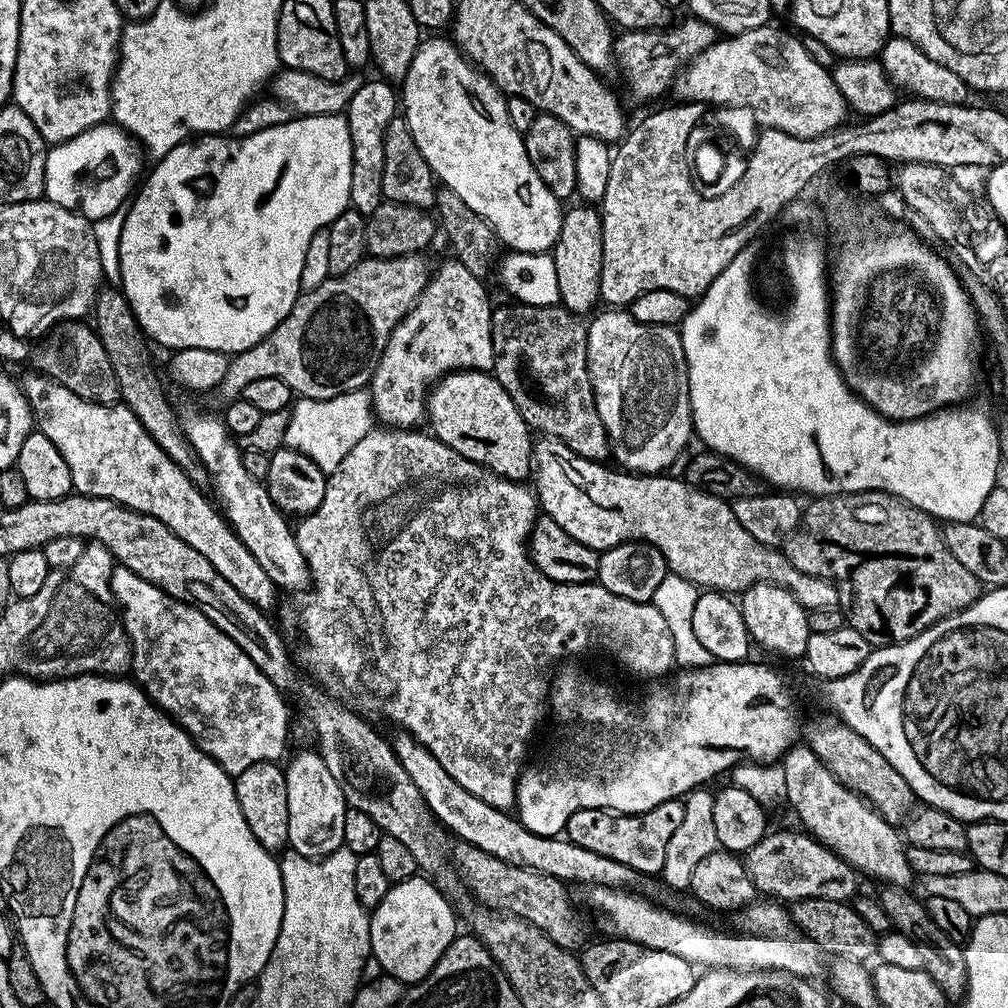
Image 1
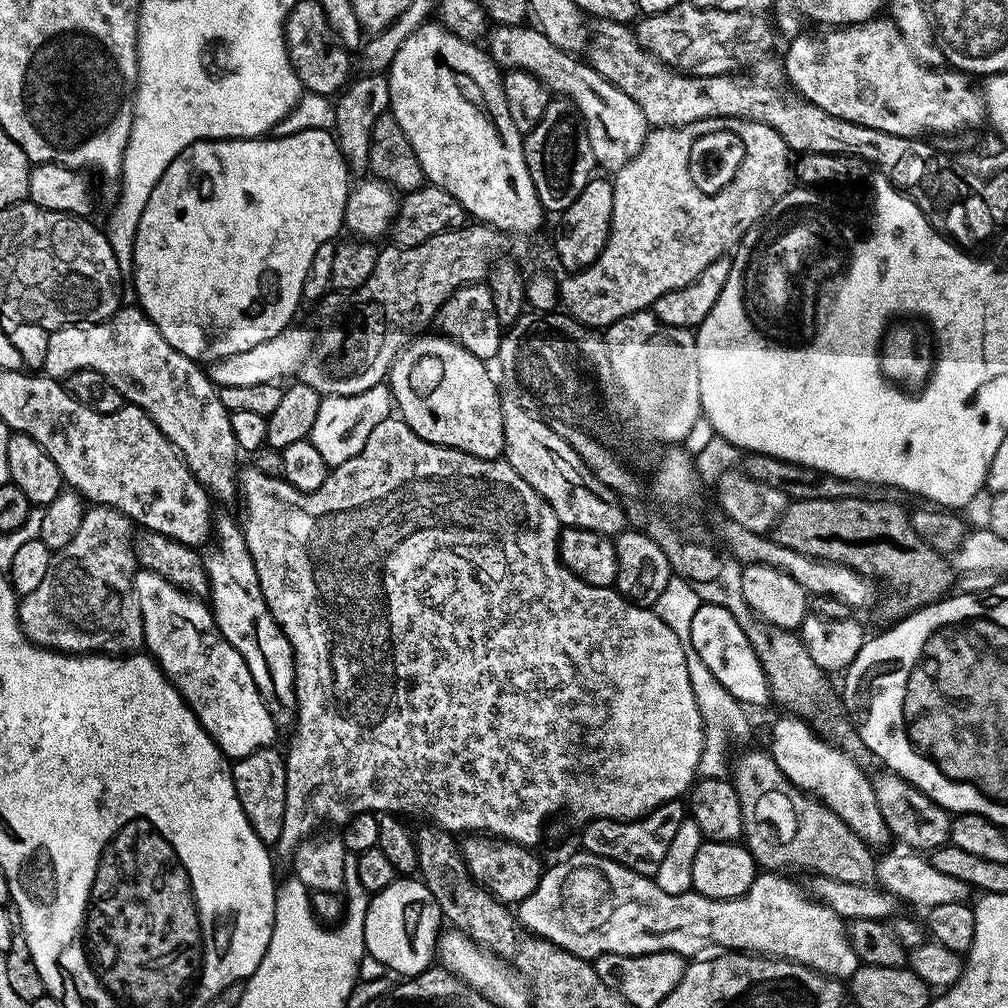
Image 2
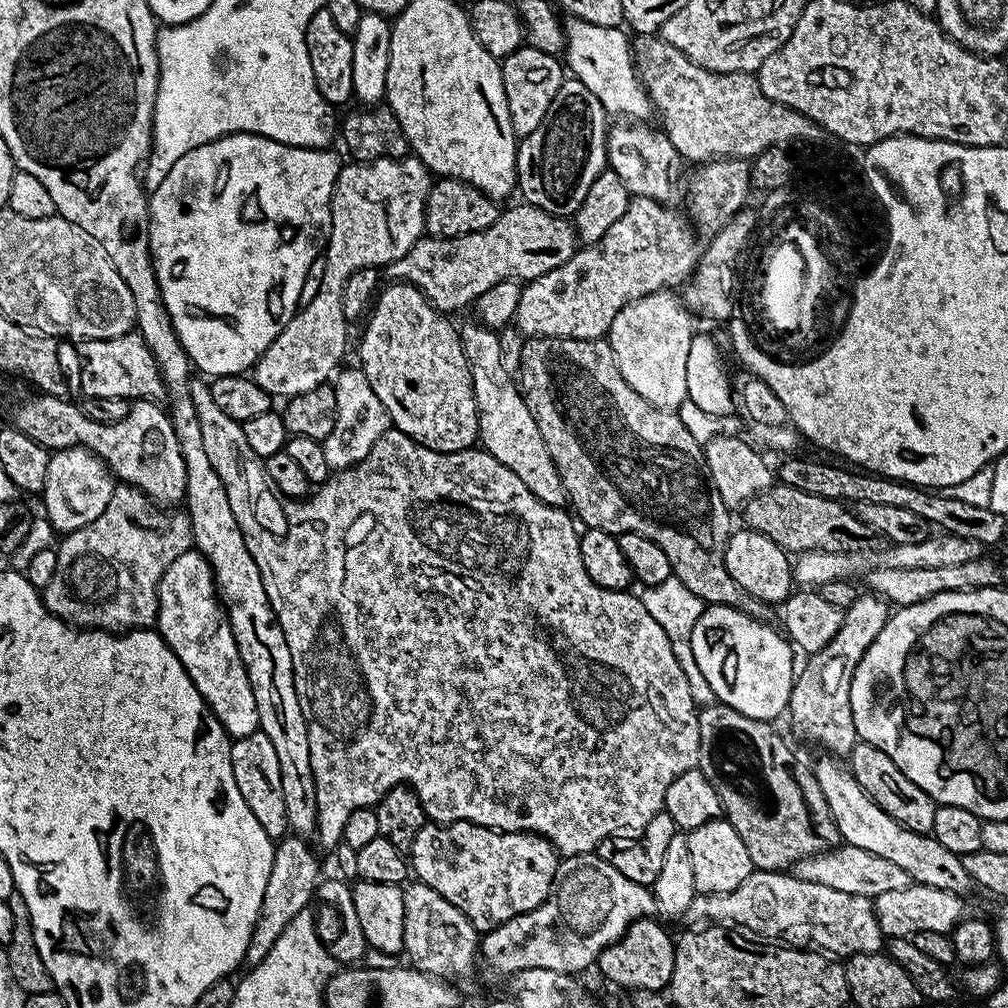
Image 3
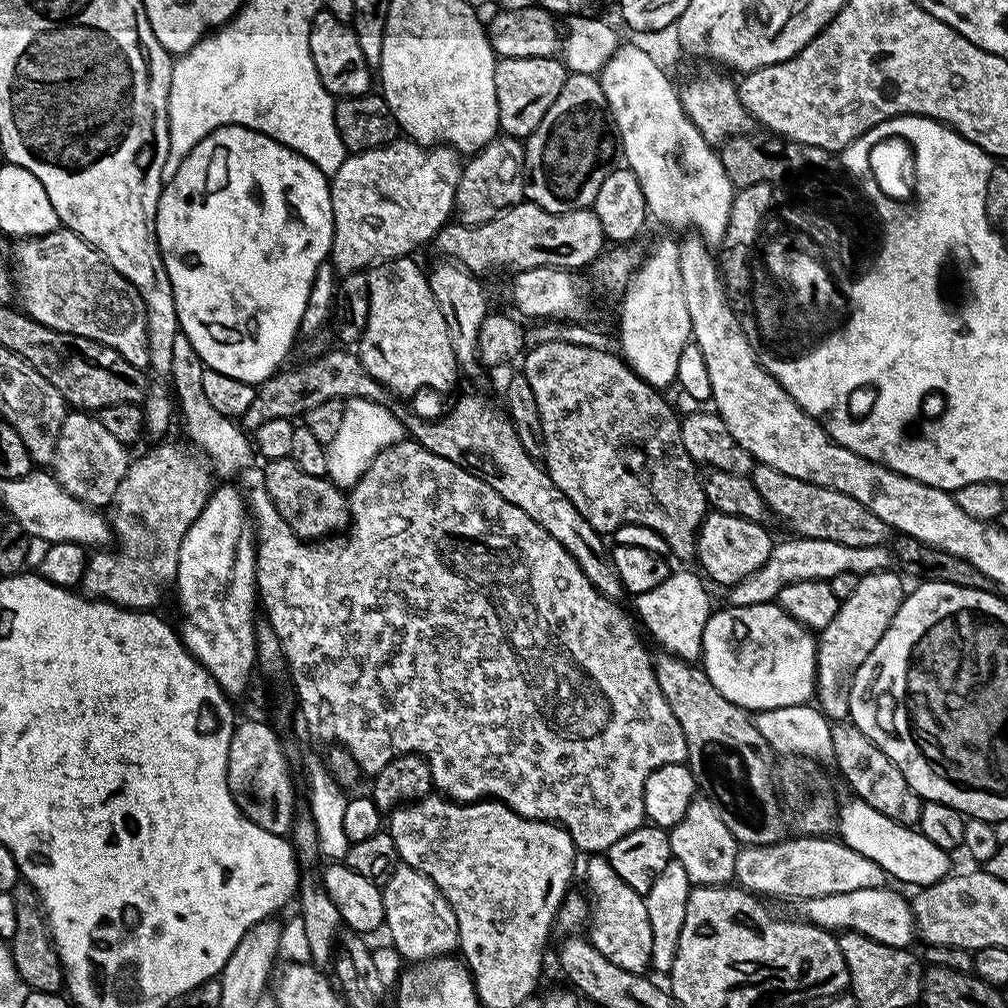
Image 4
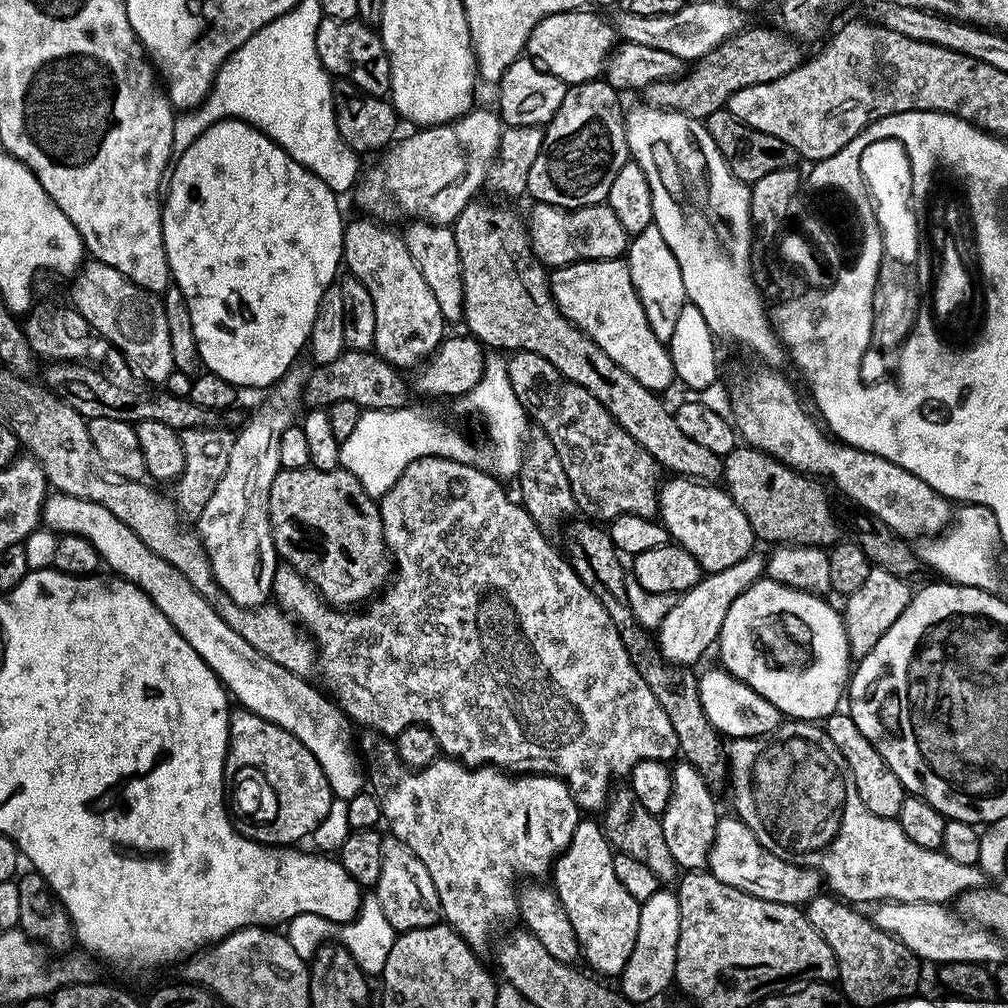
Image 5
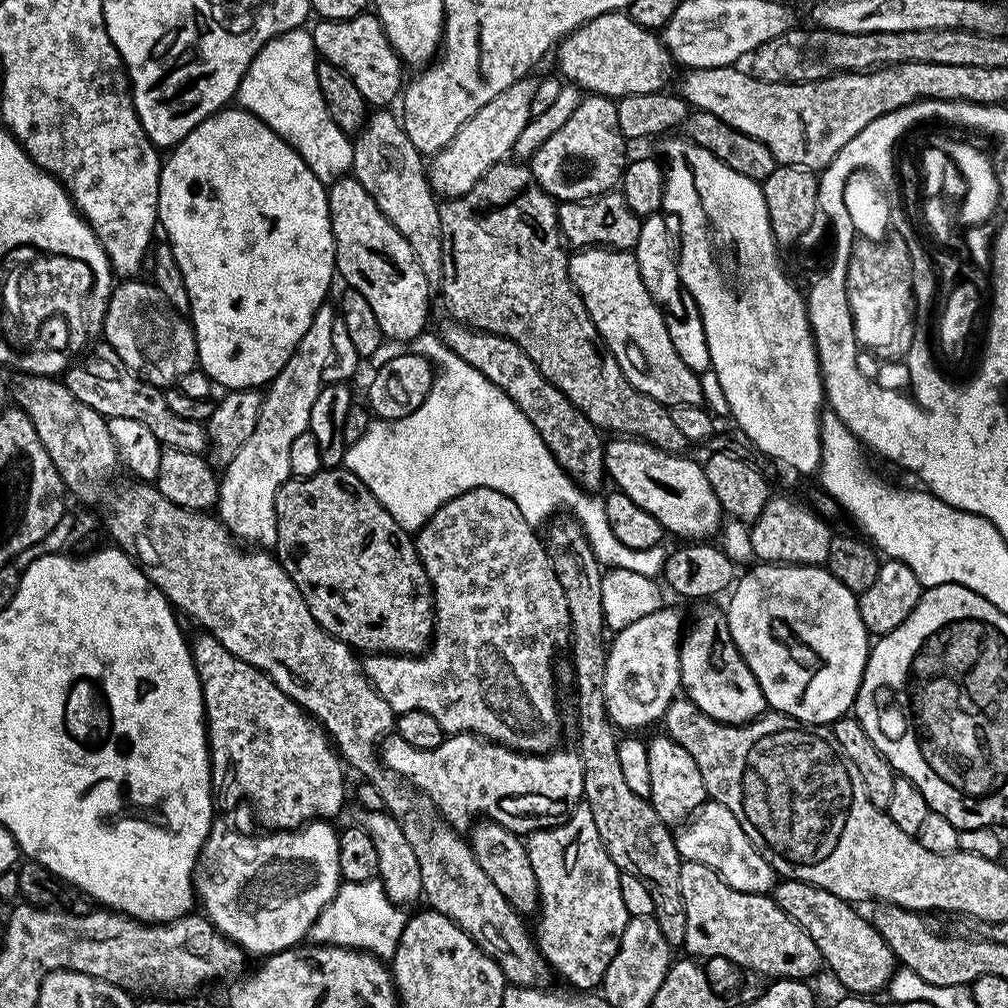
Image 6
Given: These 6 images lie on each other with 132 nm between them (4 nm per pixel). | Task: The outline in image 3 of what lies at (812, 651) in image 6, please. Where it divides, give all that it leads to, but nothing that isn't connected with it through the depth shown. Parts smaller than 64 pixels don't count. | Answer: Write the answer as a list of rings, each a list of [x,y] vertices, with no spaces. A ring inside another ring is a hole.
[[[717,604],[705,607],[694,626],[694,659],[698,661],[698,670],[702,670],[702,678],[706,678],[707,691],[713,692],[719,703],[746,714],[746,718],[772,722],[775,716],[783,717],[788,710],[794,679],[794,648],[774,629],[772,624],[763,624]]]

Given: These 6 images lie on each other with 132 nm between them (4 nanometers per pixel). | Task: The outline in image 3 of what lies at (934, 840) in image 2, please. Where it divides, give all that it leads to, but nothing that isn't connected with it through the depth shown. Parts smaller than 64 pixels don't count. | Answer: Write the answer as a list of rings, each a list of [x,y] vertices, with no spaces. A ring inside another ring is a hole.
[[[858,742],[848,753],[846,764],[853,778],[858,782],[858,786],[862,786],[864,793],[882,811],[890,814],[894,822],[906,826],[906,830],[911,832],[931,833],[934,826],[934,814],[938,807],[936,801],[930,798],[930,794],[926,794],[926,790],[914,786],[914,782],[910,782],[910,778],[906,778],[906,774],[902,774],[902,770],[898,770],[898,766],[894,766],[894,762],[890,762],[886,754],[882,754],[882,750]]]

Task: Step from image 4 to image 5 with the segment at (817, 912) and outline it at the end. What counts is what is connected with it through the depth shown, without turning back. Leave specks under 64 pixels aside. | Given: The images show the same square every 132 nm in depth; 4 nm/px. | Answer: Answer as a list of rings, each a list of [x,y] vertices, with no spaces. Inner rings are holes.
[[[881,900],[872,910],[870,918],[874,926],[878,926],[878,930],[902,942],[902,946],[906,946],[906,950],[913,952],[917,960],[921,962],[929,960],[932,966],[939,966],[946,962],[970,962],[985,966],[1005,963],[1005,941],[995,932],[964,919],[948,904]]]

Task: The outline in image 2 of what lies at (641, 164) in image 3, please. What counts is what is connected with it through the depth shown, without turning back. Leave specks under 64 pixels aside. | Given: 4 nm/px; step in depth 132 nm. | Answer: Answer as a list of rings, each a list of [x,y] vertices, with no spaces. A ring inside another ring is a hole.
[[[524,24],[496,26],[486,37],[486,51],[501,69],[520,69],[534,75],[553,93],[578,106],[597,165],[615,172],[634,158],[645,144],[650,125],[632,98],[603,78],[592,65],[571,52],[563,52],[539,27]]]

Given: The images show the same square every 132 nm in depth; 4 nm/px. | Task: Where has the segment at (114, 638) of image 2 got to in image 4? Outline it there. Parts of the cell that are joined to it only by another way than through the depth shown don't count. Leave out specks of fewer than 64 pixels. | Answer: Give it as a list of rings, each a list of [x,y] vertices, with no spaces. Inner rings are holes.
[[[164,444],[154,449],[149,456],[140,456],[137,460],[135,457],[129,463],[110,505],[112,535],[115,543],[120,543],[120,549],[117,552],[96,550],[89,555],[84,577],[79,582],[83,595],[93,600],[117,604],[119,608],[152,610],[157,607],[155,604],[164,596],[164,587],[167,584],[169,587],[176,579],[178,550],[182,550],[182,538],[186,538],[186,530],[190,530],[198,514],[202,514],[204,505],[214,491],[213,473],[209,465],[197,456],[188,456],[187,450],[176,444]]]

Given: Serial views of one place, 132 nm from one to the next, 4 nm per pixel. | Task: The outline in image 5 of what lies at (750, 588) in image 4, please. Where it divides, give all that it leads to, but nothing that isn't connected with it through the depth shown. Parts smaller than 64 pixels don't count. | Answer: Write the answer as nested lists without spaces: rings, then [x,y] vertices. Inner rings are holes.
[[[753,550],[742,562],[734,562],[734,566],[726,566],[726,570],[718,570],[701,575],[700,581],[691,590],[677,599],[676,605],[662,618],[658,629],[658,648],[665,660],[677,666],[695,665],[695,660],[717,643],[722,622],[726,618],[726,610],[754,582],[762,579],[766,572],[766,556],[760,550]]]

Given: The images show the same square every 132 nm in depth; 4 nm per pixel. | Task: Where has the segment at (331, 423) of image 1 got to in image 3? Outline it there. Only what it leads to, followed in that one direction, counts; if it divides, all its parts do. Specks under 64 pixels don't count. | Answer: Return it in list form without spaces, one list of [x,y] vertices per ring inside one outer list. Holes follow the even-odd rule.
[[[356,366],[346,368],[334,380],[337,394],[337,420],[329,436],[322,442],[326,450],[326,462],[332,470],[351,468],[353,464],[366,458],[374,442],[378,442],[380,435],[388,431],[390,427],[386,410],[382,402],[378,402],[378,394],[374,394],[364,371]]]

